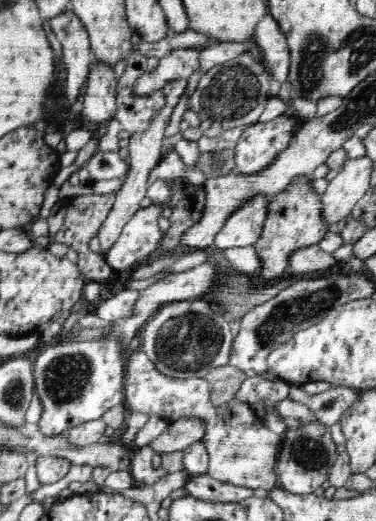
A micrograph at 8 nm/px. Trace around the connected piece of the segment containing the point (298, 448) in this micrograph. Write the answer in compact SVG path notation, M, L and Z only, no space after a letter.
M318 421L287 429L282 435L281 448L276 462L278 486L294 495L312 494L328 479L330 468L338 457L337 445L328 426Z

